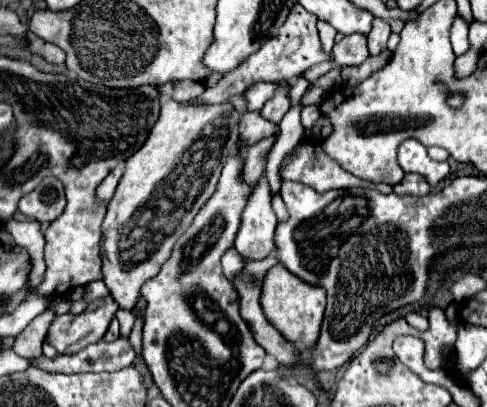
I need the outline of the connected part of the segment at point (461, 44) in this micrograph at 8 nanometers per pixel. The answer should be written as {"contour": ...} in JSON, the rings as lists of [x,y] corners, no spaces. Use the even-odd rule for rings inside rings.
{"contour":[[[457,16],[455,22],[453,22],[453,28],[451,28],[451,44],[453,44],[453,52],[455,56],[461,56],[465,52],[469,52],[471,44],[467,40],[467,24]]]}

